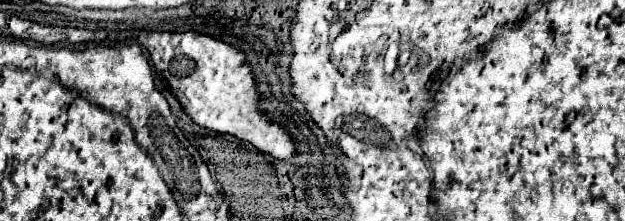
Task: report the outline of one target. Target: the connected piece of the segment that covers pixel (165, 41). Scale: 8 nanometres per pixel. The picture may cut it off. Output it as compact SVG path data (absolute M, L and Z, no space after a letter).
M140 32L138 40L148 48L152 64L168 82L170 92L180 102L182 110L198 126L246 140L278 160L296 154L286 128L270 122L260 112L252 70L240 50L198 32Z

